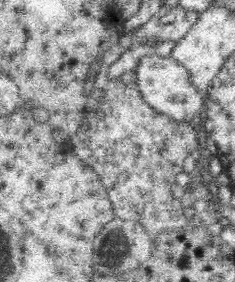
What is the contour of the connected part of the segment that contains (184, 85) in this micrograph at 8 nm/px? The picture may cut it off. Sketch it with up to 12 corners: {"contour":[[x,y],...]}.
{"contour":[[171,55],[134,70],[143,100],[166,115],[196,117],[206,99]]}

